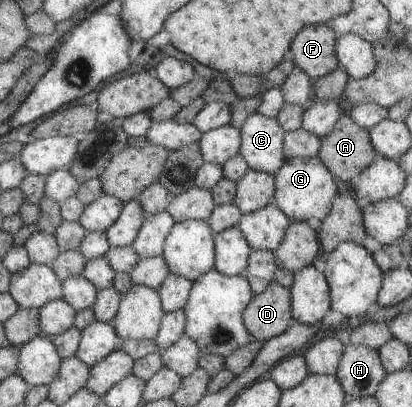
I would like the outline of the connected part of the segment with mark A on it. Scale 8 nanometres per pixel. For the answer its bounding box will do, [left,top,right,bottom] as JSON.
[315,113,377,182]

